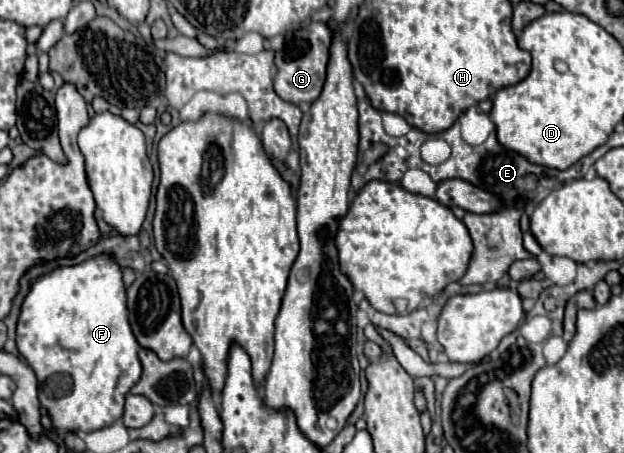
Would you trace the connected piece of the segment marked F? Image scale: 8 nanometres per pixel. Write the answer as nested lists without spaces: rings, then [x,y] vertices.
[[[103,255],[103,257],[91,259],[87,263],[81,263],[77,267],[55,269],[51,275],[39,277],[33,283],[33,287],[31,287],[29,295],[25,297],[23,307],[21,307],[21,315],[19,315],[19,323],[17,323],[17,347],[19,347],[19,353],[27,359],[29,367],[37,375],[39,403],[41,403],[41,407],[47,409],[47,413],[51,417],[51,423],[53,423],[53,429],[57,433],[69,433],[69,431],[93,433],[93,431],[99,431],[99,429],[109,427],[115,421],[119,421],[123,405],[125,405],[125,395],[131,391],[133,383],[137,383],[137,379],[141,377],[141,363],[139,363],[139,357],[137,357],[139,343],[135,341],[135,337],[131,333],[131,327],[129,327],[129,321],[127,321],[127,297],[125,297],[125,287],[123,287],[123,281],[121,281],[121,267],[115,263],[115,259]]]

